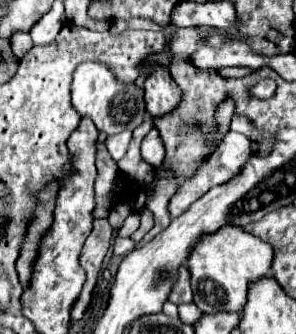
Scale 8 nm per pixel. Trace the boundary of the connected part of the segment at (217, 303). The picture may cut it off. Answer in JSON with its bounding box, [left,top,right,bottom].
[188,226,274,314]

